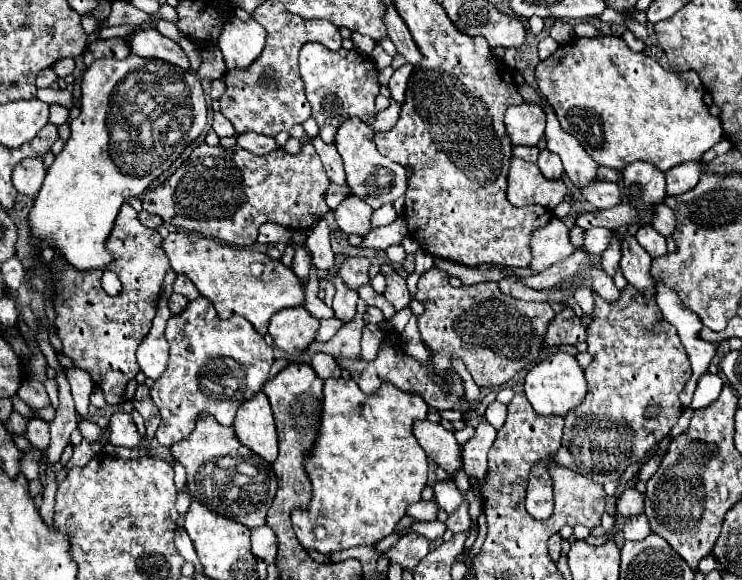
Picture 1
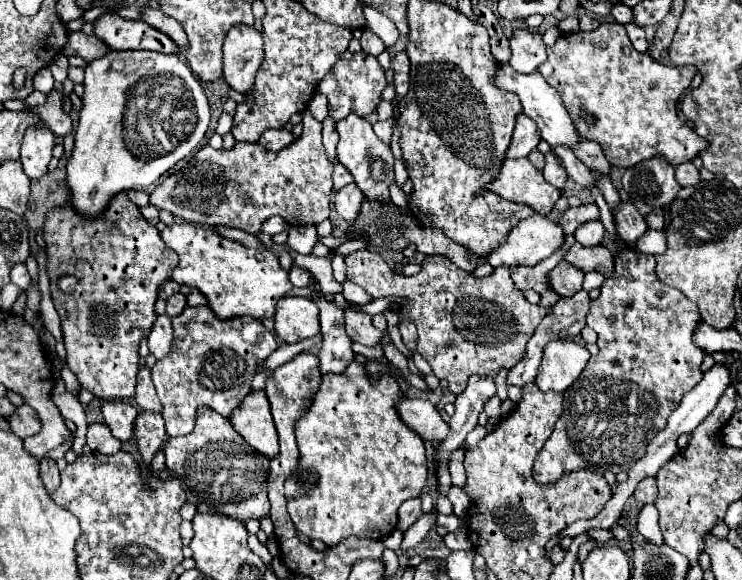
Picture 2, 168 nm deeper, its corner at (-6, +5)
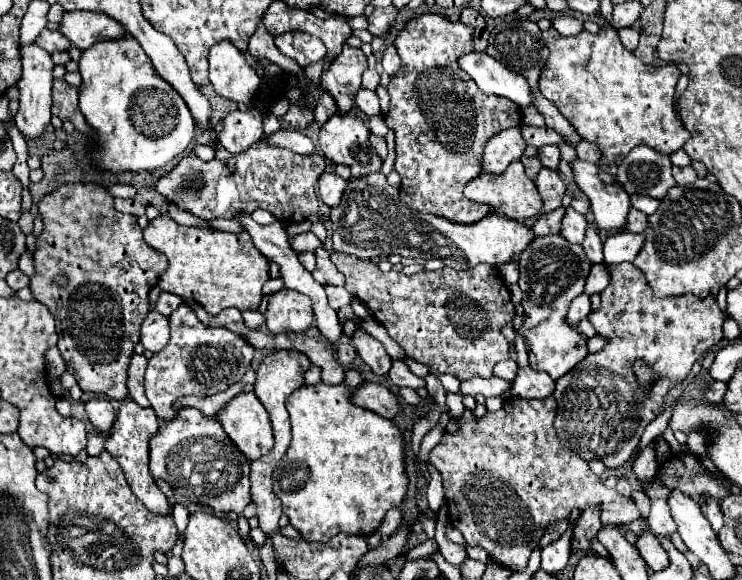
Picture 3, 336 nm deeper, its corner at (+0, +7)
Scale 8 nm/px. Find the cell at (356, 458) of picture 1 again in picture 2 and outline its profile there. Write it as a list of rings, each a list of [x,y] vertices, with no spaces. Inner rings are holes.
[[[355,361],[341,375],[323,375],[311,409],[295,425],[301,457],[295,475],[285,483],[287,509],[297,531],[333,547],[351,535],[361,539],[383,539],[397,527],[399,505],[419,497],[427,481],[425,445],[417,433],[411,433],[411,429],[399,421],[399,413],[395,413],[395,401],[399,401],[399,397],[405,395],[395,377],[385,373],[379,383],[371,385],[365,367]]]

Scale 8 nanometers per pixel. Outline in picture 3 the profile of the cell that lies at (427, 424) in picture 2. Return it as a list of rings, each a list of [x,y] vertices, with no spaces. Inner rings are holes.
[[[363,381],[361,387],[357,387],[353,391],[351,403],[365,407],[385,419],[393,419],[399,413],[397,397],[387,387],[383,387],[379,383],[371,383],[371,381]]]

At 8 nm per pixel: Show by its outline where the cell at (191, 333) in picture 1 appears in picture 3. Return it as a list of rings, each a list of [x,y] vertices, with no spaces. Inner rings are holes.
[[[183,303],[169,317],[171,323],[171,339],[165,349],[155,353],[149,359],[145,371],[145,393],[155,409],[157,417],[163,421],[171,421],[177,413],[173,411],[173,403],[183,395],[207,397],[225,391],[229,385],[241,381],[245,371],[253,359],[253,347],[243,341],[239,335],[229,329],[213,329],[205,327],[193,313],[193,309]]]

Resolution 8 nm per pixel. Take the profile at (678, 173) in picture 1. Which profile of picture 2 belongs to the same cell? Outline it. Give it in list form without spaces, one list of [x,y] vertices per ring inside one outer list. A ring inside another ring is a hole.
[[[681,163],[679,167],[675,167],[675,177],[677,177],[677,183],[681,187],[699,183],[699,171],[697,171],[697,167],[693,163]]]

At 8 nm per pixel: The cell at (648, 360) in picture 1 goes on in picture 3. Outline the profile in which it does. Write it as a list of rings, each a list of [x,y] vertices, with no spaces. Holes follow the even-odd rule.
[[[633,263],[609,265],[609,273],[611,273],[611,283],[601,291],[601,309],[589,315],[595,331],[601,337],[607,337],[609,343],[605,345],[603,351],[587,355],[577,367],[573,367],[573,371],[557,379],[557,387],[553,395],[559,403],[557,417],[555,417],[557,437],[585,461],[599,459],[605,463],[605,467],[619,467],[637,449],[645,427],[659,415],[667,391],[689,375],[693,363],[703,353],[707,353],[711,347],[721,343],[725,315],[719,309],[715,297],[701,299],[695,295],[681,295],[671,299],[655,299],[643,273]],[[637,359],[647,361],[649,367],[653,367],[653,371],[657,371],[659,375],[649,395],[643,393],[643,389],[637,385],[637,379],[633,377],[631,365]]]

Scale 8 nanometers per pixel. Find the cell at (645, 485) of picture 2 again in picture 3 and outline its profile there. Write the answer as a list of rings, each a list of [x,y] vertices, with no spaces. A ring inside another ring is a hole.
[[[651,441],[645,449],[639,451],[639,455],[635,457],[635,463],[633,463],[633,471],[637,475],[637,481],[649,481],[657,475],[657,459],[655,459],[655,441]]]

